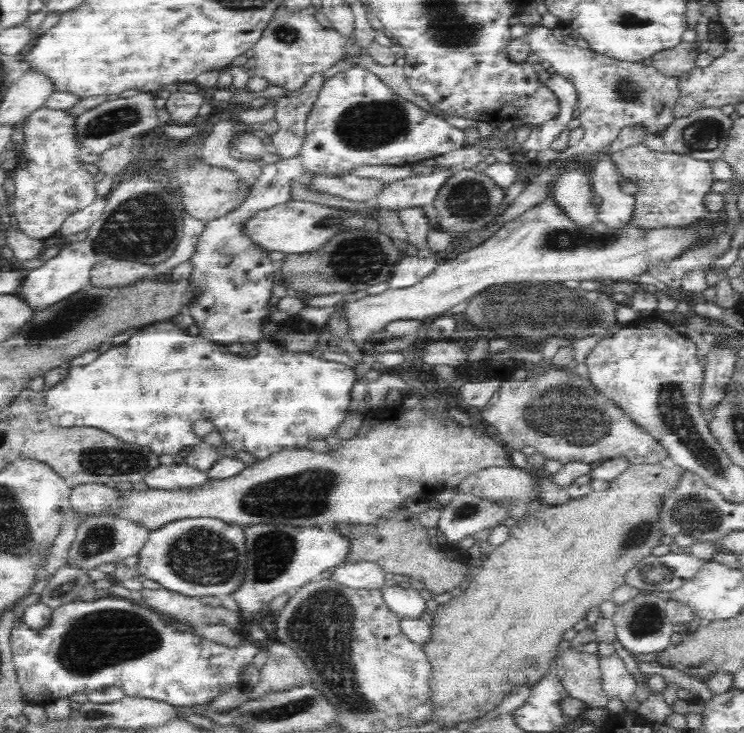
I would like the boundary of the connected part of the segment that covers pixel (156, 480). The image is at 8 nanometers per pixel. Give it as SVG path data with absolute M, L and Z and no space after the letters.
M185 462L173 463L171 466L159 465L143 479L148 488L171 490L194 487L205 484L209 479L204 472L190 467Z

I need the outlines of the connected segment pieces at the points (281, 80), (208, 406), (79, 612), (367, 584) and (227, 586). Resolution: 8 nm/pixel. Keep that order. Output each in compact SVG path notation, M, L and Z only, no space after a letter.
M312 9L288 11L282 16L272 16L264 28L259 42L252 48L254 54L255 74L265 78L269 84L283 86L287 91L298 90L314 72L324 72L336 62L358 54L358 47L347 44L347 40L332 29L325 29L315 19Z
M160 322L154 326L142 327L132 333L132 336L119 345L112 346L106 352L100 353L93 362L84 366L69 366L67 377L44 392L46 414L54 426L70 428L71 426L86 426L98 429L110 434L118 440L128 444L148 448L156 456L173 455L177 456L184 448L192 448L201 442L201 438L194 433L194 424L198 420L210 420L215 428L223 436L225 443L236 451L244 451L253 454L258 460L269 458L276 450L283 450L289 447L306 447L310 440L322 439L327 435L335 433L339 423L350 412L348 407L351 401L350 391L354 382L357 381L354 369L344 363L327 361L314 357L312 352L284 350L277 342L262 337L257 342L257 353L254 357L242 357L239 354L230 354L228 350L220 350L222 346L213 341L202 338L201 335L190 335L186 328L176 326L174 322Z
M101 593L98 598L92 601L80 600L68 602L62 606L59 606L58 608L53 609L50 624L44 628L41 628L40 630L28 628L28 626L23 623L22 619L17 621L13 625L10 642L16 676L18 682L20 683L22 692L24 692L25 697L30 703L41 706L54 702L55 700L58 700L58 698L70 696L70 694L90 694L90 692L94 692L94 690L100 690L100 688L110 686L118 686L118 688L122 688L125 696L151 698L152 700L158 702L167 702L171 706L190 707L192 704L206 704L206 702L211 702L214 700L214 698L216 698L216 696L219 696L222 688L226 688L226 686L228 686L228 684L232 684L232 682L239 682L238 674L240 674L240 668L242 668L244 664L250 664L254 656L256 656L260 650L260 648L255 646L254 643L244 642L239 647L230 648L219 643L202 639L201 637L194 635L192 631L182 632L174 629L168 629L168 627L164 625L164 621L158 617L158 614L152 610L149 610L148 606L132 603L127 599L120 599L106 593Z
M373 562L343 564L332 573L331 579L352 589L375 590L385 584L385 572Z
M186 518L170 522L159 530L152 531L144 546L138 551L138 562L134 567L140 577L154 580L172 593L188 597L218 597L230 595L240 585L246 568L246 549L244 548L244 527L226 523L218 518Z

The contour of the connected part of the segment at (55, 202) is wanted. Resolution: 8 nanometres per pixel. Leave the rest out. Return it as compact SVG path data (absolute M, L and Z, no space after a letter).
M42 107L22 125L25 149L14 169L14 218L30 238L44 241L54 237L70 214L90 206L95 194L96 174L78 159L78 143L74 141L75 118L60 110Z

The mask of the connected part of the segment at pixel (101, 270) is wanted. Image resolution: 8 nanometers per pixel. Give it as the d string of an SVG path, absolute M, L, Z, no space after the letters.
M106 258L92 266L89 281L92 286L128 286L142 278L154 279L154 267L130 260Z

